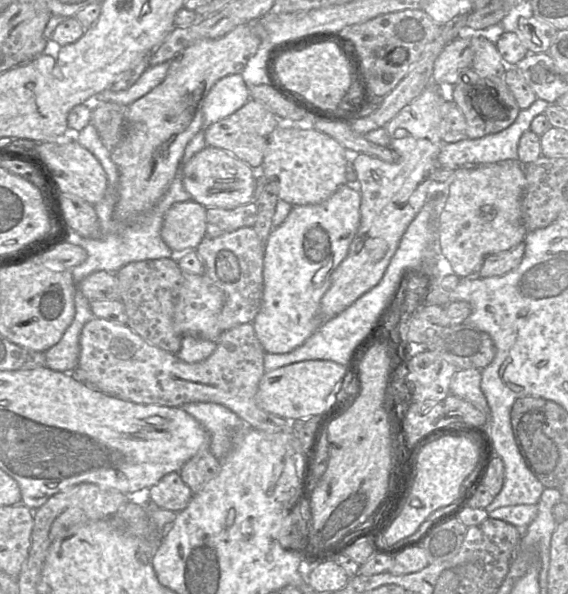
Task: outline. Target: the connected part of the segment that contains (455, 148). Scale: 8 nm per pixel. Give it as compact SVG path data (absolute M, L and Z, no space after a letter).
M538 99L527 109L521 110L518 117L508 128L489 134L478 139L464 139L455 143L443 144L438 155L438 165L450 170L457 170L463 165L478 165L484 163L496 163L504 160L518 160L518 145L522 135L530 130L532 120L544 114L550 104Z

